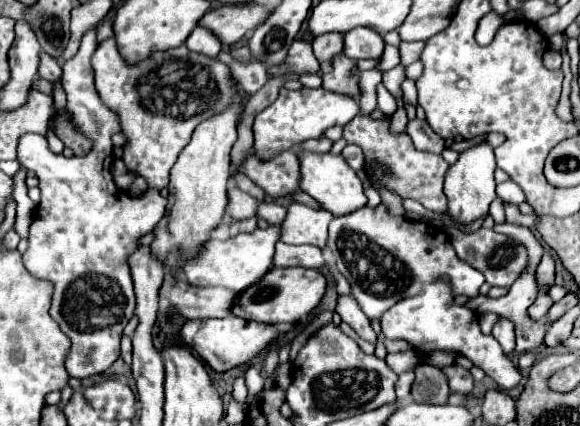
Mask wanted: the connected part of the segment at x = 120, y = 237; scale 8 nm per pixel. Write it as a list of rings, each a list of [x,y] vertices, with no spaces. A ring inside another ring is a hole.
[[[93,27],[83,35],[77,55],[61,67],[67,109],[79,129],[93,139],[91,153],[83,157],[49,153],[47,139],[41,135],[23,135],[19,141],[19,163],[37,173],[41,189],[41,203],[29,229],[29,249],[23,253],[23,263],[31,275],[47,279],[55,287],[51,315],[73,341],[65,365],[75,379],[99,375],[117,361],[123,327],[135,311],[127,255],[137,249],[139,237],[155,229],[167,205],[159,191],[135,199],[127,195],[127,201],[119,201],[121,191],[113,183],[109,163],[113,161],[111,137],[121,131],[121,125],[119,117],[101,101],[95,89],[91,55],[97,47],[97,29]]]

